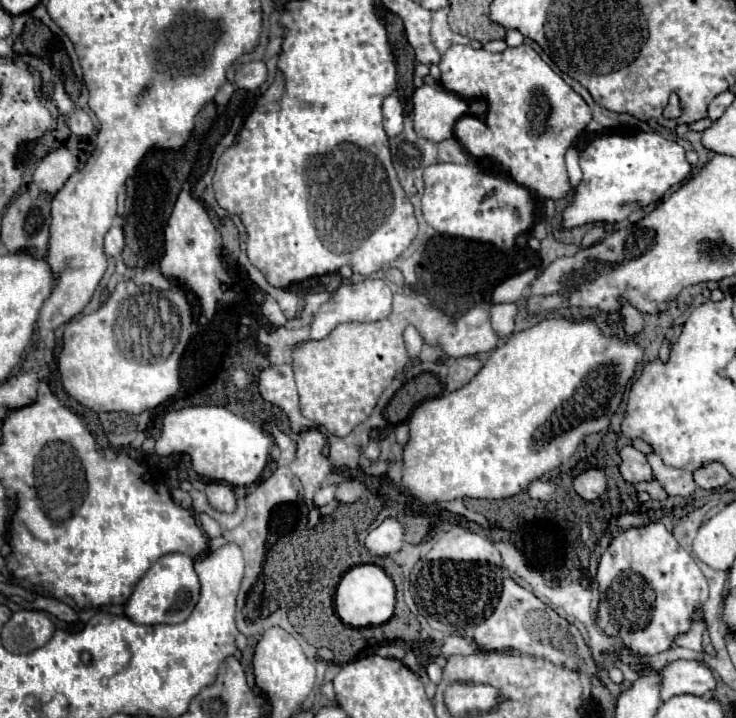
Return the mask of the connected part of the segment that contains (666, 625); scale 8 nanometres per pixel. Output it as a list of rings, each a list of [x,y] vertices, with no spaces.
[[[660,523],[646,527],[628,529],[612,539],[598,565],[598,587],[600,587],[600,611],[606,621],[596,621],[602,631],[620,641],[626,649],[636,655],[656,655],[672,647],[678,635],[686,635],[692,629],[698,607],[708,599],[708,583],[690,557],[690,553],[674,539],[674,535]]]

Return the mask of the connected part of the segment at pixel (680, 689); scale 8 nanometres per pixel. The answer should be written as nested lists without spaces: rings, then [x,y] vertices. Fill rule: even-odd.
[[[674,661],[664,667],[662,699],[676,695],[710,695],[716,689],[712,669],[702,661]]]

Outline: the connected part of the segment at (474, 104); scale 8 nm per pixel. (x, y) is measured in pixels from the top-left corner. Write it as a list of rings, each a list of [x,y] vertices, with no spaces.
[[[440,85],[418,87],[414,97],[412,97],[412,105],[414,105],[414,129],[416,129],[416,133],[424,139],[434,141],[434,143],[442,143],[446,139],[452,139],[454,137],[454,125],[460,117],[464,117],[464,115],[484,117],[484,113],[486,113],[484,99],[464,99],[456,93],[446,91]]]

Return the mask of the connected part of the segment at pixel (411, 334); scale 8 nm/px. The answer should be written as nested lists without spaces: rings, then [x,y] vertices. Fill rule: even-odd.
[[[410,325],[410,327],[404,331],[404,341],[406,341],[408,355],[414,359],[414,357],[420,353],[420,347],[422,347],[422,337],[420,337],[420,333],[416,331],[414,325]]]

